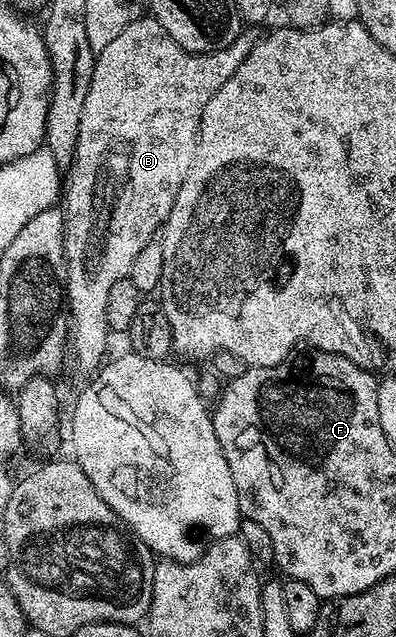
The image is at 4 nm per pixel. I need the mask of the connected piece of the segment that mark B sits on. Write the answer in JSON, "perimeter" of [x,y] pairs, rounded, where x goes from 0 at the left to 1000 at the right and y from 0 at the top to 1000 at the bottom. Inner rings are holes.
{"perimeter":[[[333,28],[331,36],[242,85],[235,127],[215,152],[215,171],[205,171],[189,251],[164,275],[164,317],[154,330],[169,399],[169,543],[177,568],[189,568],[210,582],[237,584],[263,568],[270,501],[275,507],[275,477],[293,455],[288,451],[328,433],[336,403],[346,403],[346,397],[394,374],[396,364],[419,350],[437,316],[487,259],[508,177],[518,177],[528,152],[538,152],[538,146],[548,146],[548,140],[588,121],[598,102],[619,96],[649,66],[649,55],[634,50],[641,47],[624,46],[568,77],[490,86],[457,77],[457,71],[447,71],[447,64],[407,46],[396,31],[369,28]]]}

